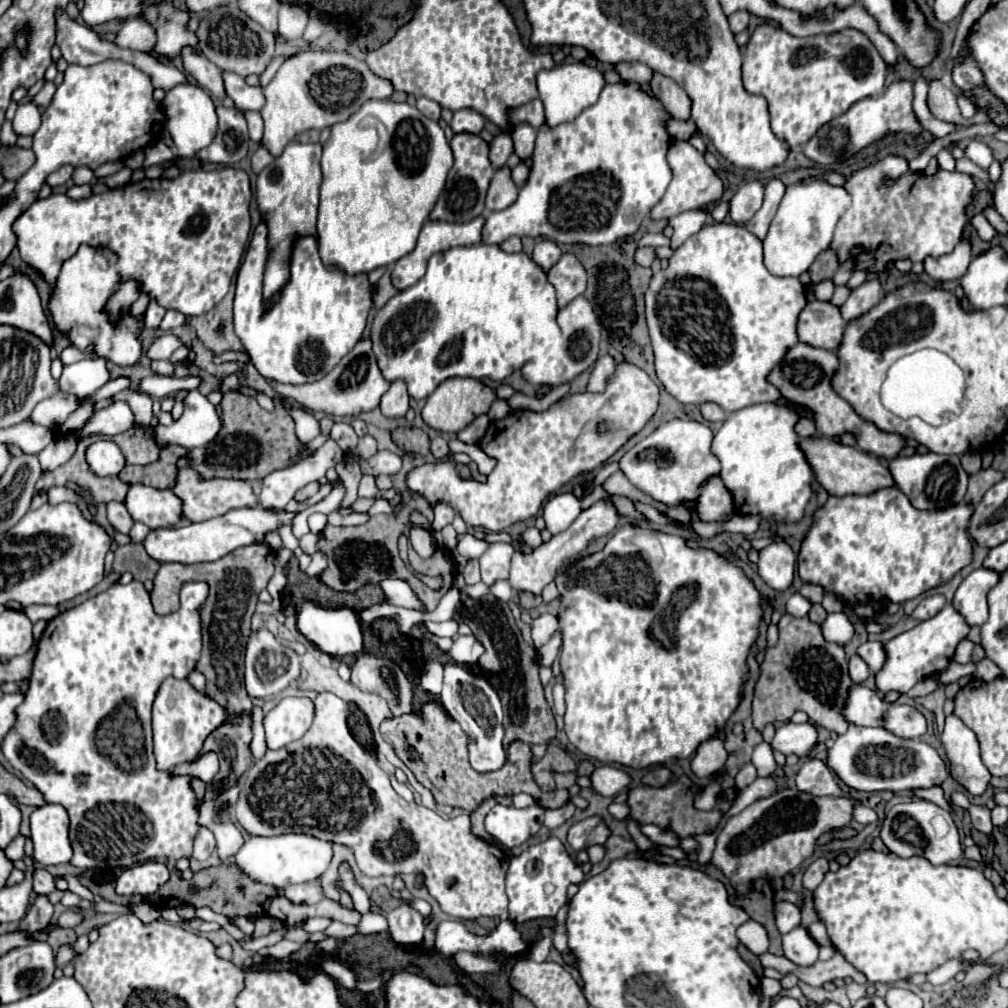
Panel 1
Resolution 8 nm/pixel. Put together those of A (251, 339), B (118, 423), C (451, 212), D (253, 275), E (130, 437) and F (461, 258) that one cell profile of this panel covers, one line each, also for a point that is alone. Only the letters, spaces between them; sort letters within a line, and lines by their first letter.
A D
B
C
E
F

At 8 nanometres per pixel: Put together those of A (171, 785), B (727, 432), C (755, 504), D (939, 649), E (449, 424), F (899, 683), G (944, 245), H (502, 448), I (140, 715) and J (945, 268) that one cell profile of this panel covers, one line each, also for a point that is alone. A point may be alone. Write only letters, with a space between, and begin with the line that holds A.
A I
B C
D F
E
G
H
J

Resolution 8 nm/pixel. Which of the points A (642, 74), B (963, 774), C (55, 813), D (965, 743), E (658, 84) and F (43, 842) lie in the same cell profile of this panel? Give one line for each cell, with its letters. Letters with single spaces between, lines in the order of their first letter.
A
B D
C F
E

